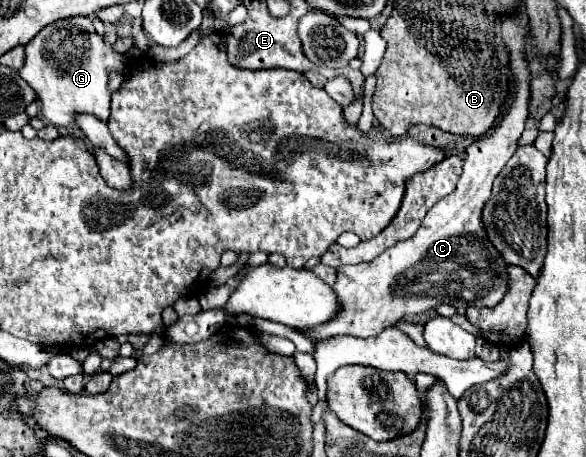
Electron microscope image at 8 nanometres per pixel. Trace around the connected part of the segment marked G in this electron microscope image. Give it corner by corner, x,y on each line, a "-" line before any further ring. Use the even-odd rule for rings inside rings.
74,16
50,24
44,32
40,32
40,36
36,36
36,40
32,40
32,44
26,46
26,62
20,76
34,88
42,104
42,118
46,124
56,128
74,128
80,112
92,114
104,124
108,122
112,92
104,70
110,74
124,72
126,68
128,58
112,44
104,42
104,38
94,30
92,18

